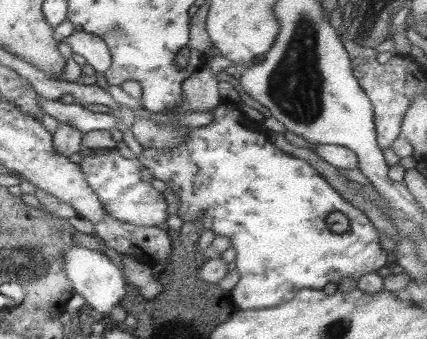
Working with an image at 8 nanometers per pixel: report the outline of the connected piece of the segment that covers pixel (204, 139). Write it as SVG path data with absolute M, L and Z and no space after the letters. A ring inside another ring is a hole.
M220 100L220 102L211 108L212 120L205 126L188 128L183 136L183 139L175 144L175 147L169 149L147 148L142 149L141 153L136 156L136 162L140 167L146 168L152 175L152 178L164 182L165 186L170 188L172 192L178 196L180 206L177 210L177 215L182 222L194 222L199 220L202 222L202 230L210 230L216 236L228 236L232 250L236 252L236 272L238 273L239 281L232 288L230 294L230 301L232 306L241 310L258 310L263 308L272 308L273 306L280 306L290 301L302 289L322 290L324 285L329 282L337 285L342 278L352 278L358 281L361 276L370 272L375 272L384 267L386 264L387 253L381 249L379 245L379 234L368 221L365 215L357 208L354 208L349 202L346 202L331 186L324 180L314 168L312 168L305 160L299 158L292 158L284 151L275 147L269 140L266 130L262 125L252 119L248 119L243 115L237 104L231 101ZM331 212L340 212L348 218L349 225L347 230L336 234L331 231L325 223L325 218Z

